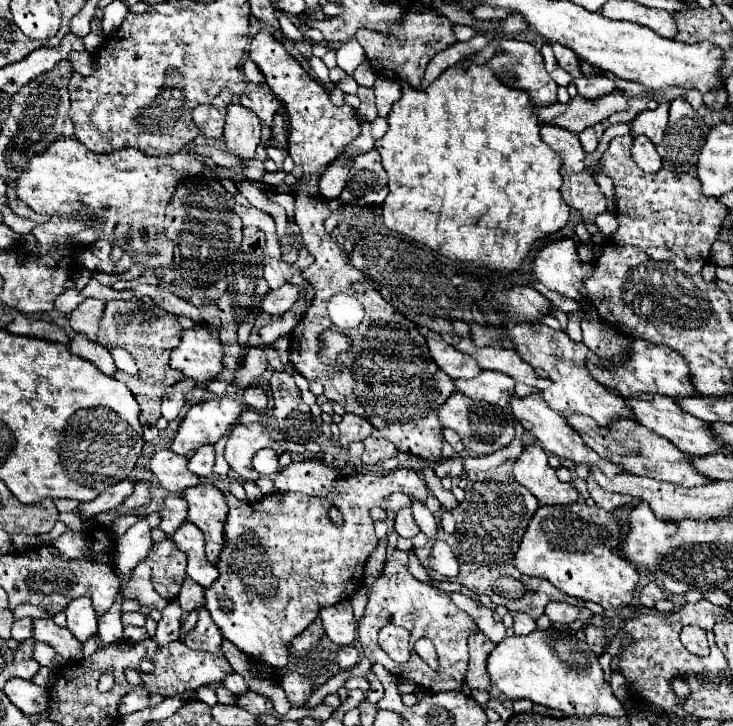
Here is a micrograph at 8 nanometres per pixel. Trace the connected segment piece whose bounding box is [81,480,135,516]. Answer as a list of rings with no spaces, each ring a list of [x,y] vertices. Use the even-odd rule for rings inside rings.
[[[121,480],[119,484],[113,484],[111,488],[103,490],[95,500],[81,504],[81,516],[97,516],[101,512],[117,508],[131,492],[135,490],[133,480]]]

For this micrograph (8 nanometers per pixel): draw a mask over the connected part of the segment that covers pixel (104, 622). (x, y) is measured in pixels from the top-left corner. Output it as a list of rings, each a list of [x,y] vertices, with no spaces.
[[[123,594],[115,598],[115,604],[99,618],[99,636],[103,638],[105,644],[113,644],[123,640],[123,624],[121,624],[121,604],[123,604]]]

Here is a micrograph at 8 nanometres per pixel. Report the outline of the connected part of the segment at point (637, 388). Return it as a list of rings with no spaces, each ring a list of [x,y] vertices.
[[[645,340],[631,342],[631,352],[629,352],[629,358],[625,364],[605,362],[607,370],[603,370],[589,362],[587,368],[599,384],[607,386],[609,390],[617,392],[623,398],[635,398],[641,394],[663,394],[663,396],[671,396],[671,398],[685,398],[685,396],[697,394],[697,390],[691,382],[691,370],[687,366],[687,362],[683,360],[683,356],[679,356],[677,352],[673,352],[667,346],[655,346]]]

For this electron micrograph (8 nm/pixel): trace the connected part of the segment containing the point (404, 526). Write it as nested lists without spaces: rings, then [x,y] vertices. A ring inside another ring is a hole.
[[[401,508],[397,510],[397,516],[395,516],[395,532],[401,536],[401,538],[413,538],[415,534],[419,534],[419,528],[413,520],[413,514],[411,514],[411,508]]]

